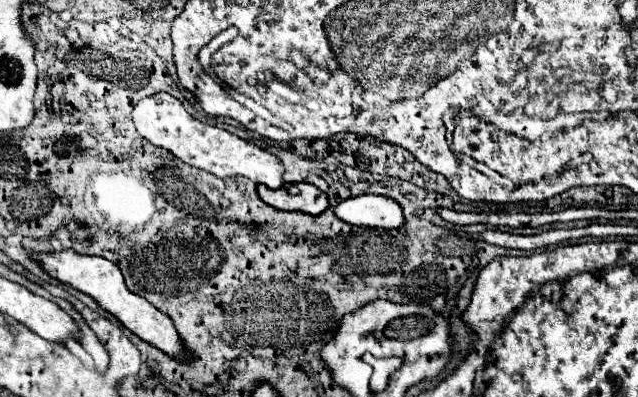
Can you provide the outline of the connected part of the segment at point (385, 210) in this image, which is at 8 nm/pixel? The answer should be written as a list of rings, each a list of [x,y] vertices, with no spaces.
[[[359,195],[349,197],[333,207],[333,213],[357,227],[381,227],[395,229],[403,221],[403,209],[389,197],[381,195]]]

